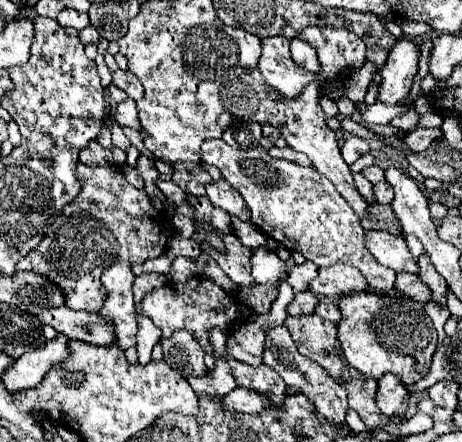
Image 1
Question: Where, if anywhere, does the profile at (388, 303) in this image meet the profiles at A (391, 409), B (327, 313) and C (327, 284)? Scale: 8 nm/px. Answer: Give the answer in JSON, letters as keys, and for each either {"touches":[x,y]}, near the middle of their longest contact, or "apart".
{"A":{"touches":[394,375]},"B":{"touches":[340,312]},"C":{"touches":[351,293]}}

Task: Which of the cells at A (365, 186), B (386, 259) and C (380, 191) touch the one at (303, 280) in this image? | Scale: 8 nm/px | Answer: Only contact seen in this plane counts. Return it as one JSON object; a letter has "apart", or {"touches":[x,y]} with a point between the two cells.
{"A":"apart","B":"apart","C":"apart"}

